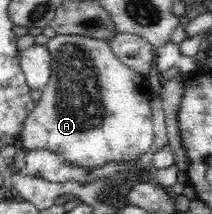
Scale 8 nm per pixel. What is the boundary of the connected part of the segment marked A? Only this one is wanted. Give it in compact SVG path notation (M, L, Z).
M56 34L49 39L46 47L51 55L51 74L49 82L41 89L40 99L25 119L19 142L23 149L50 149L66 162L88 170L104 162L129 160L149 151L154 143L154 123L150 108L153 94L147 76L124 65L114 55L110 44L101 39Z

